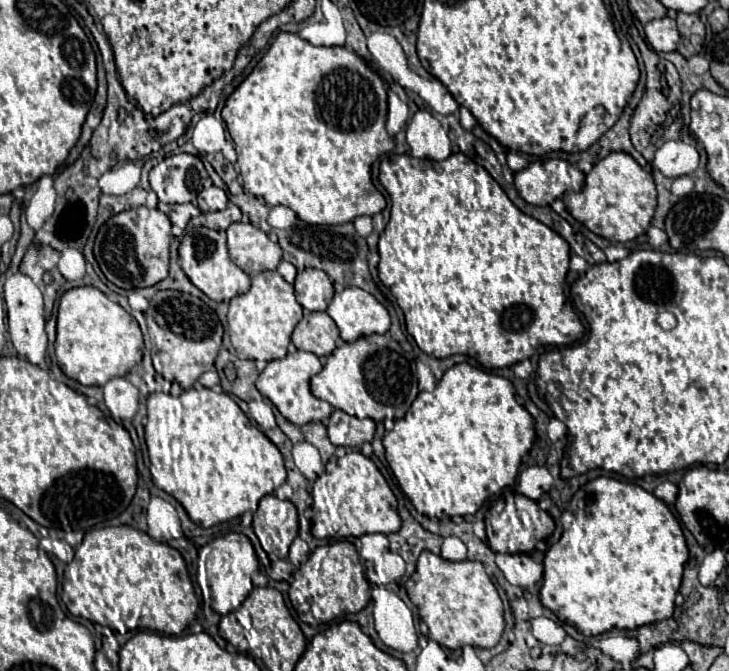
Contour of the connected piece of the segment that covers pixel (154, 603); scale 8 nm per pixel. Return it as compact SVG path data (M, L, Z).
M132 526L90 530L84 536L80 548L76 550L74 560L66 566L60 598L72 616L110 626L118 638L128 638L138 630L152 630L168 636L178 636L190 624L190 620L194 620L198 610L198 600L182 554L168 544L154 542L146 532L136 530Z

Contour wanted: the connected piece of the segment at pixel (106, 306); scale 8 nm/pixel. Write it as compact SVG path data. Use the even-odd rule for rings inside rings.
M80 286L64 292L60 298L54 346L55 360L68 378L84 386L104 386L116 376L126 376L126 372L142 360L144 340L132 314L106 298L98 288Z

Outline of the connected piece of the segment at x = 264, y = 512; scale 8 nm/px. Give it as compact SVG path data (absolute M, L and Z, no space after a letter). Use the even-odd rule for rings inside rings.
M272 494L264 496L254 512L252 528L266 552L286 558L292 540L298 536L296 506L288 500L278 500Z

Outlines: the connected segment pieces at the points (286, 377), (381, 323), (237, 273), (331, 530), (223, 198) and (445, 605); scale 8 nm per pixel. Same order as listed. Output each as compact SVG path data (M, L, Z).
M296 350L294 354L288 354L280 360L272 360L268 362L268 366L264 368L264 372L258 376L258 390L262 396L266 396L284 418L288 418L294 424L306 424L306 422L320 422L324 418L330 416L332 406L328 402L318 400L316 396L312 396L310 392L310 378L312 374L318 374L322 370L322 364L318 360L316 354L310 352L302 352Z
M348 286L338 292L328 310L344 342L354 342L370 334L386 334L390 328L388 310L366 290Z
M194 226L186 230L180 246L178 246L180 266L190 282L200 288L214 302L228 302L236 294L244 294L250 288L248 274L242 272L228 256L226 250L226 234L220 230L212 230L208 226Z
M352 450L346 456L328 462L326 472L312 484L312 500L314 520L310 530L316 538L342 540L348 536L360 538L368 532L390 534L400 530L396 496L392 494L376 464L370 458L362 456L358 450Z
M210 186L210 188L204 188L200 194L198 194L198 206L202 212L214 212L214 210L224 210L228 204L228 196L224 190L216 188L216 186Z
M424 550L418 558L416 572L406 580L406 592L408 598L412 600L414 606L418 606L420 618L428 626L428 638L438 642L440 646L446 648L462 648L466 644L474 648L492 648L502 632L504 632L504 610L502 610L502 600L496 592L496 586L488 578L484 564L482 562L472 562L472 560L462 560L462 562L450 562L444 560L428 550Z

